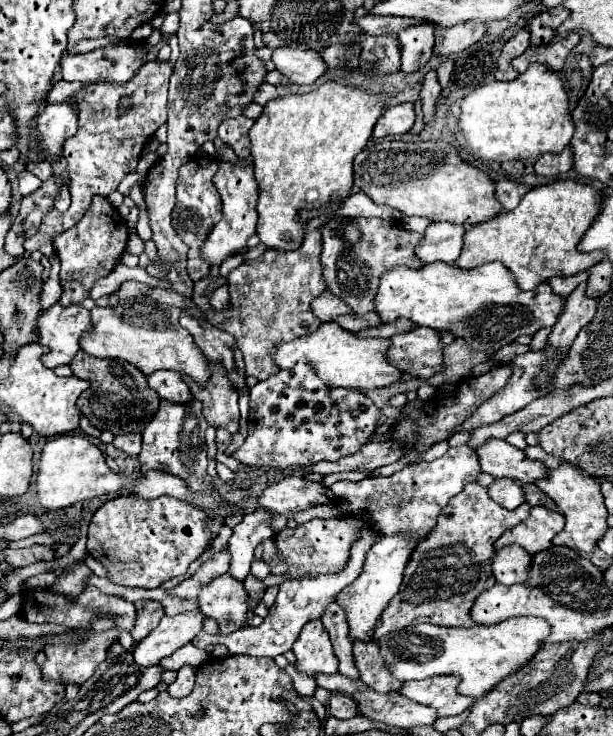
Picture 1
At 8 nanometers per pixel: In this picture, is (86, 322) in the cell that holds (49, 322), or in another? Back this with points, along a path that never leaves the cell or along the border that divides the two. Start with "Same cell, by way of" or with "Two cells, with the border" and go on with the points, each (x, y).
Same cell, by way of (50, 324)

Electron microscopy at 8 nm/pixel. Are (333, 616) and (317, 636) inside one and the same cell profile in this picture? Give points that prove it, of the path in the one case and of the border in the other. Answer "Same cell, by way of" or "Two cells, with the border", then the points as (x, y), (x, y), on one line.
Two cells, with the border (321, 620), (324, 627), (328, 630), (334, 653), (339, 659), (338, 672)

